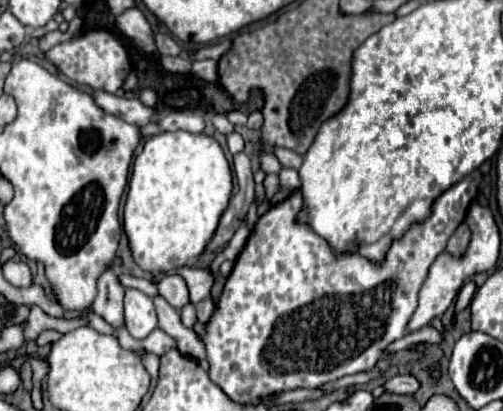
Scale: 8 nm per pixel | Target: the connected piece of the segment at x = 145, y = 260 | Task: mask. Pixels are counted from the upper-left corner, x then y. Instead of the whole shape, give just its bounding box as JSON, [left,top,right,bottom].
[123,130,233,272]

